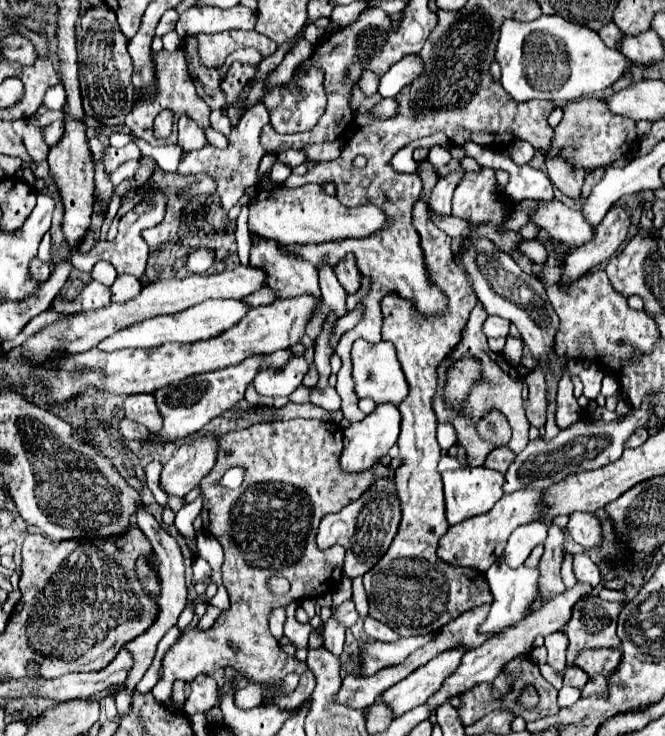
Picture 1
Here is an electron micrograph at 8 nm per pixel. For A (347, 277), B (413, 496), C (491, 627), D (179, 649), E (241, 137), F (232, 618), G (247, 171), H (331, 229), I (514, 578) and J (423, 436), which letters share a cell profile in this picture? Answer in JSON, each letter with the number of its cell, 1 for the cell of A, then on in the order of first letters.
{"A":1,"B":2,"C":3,"D":4,"E":5,"F":4,"G":5,"H":6,"I":3,"J":2}

